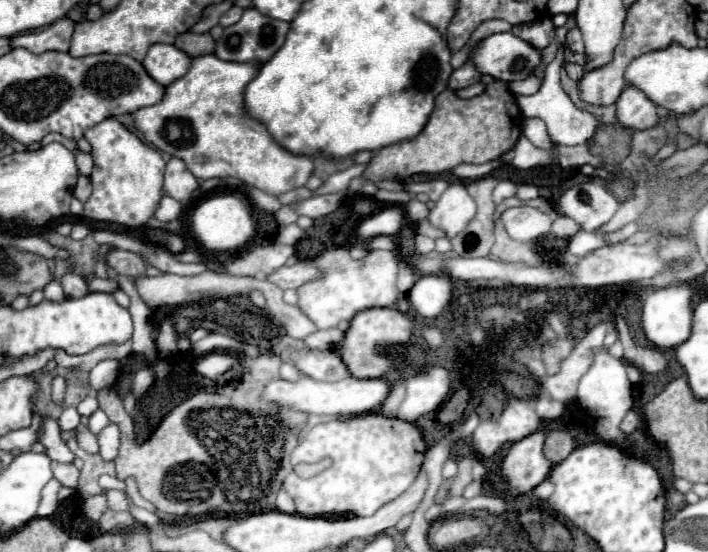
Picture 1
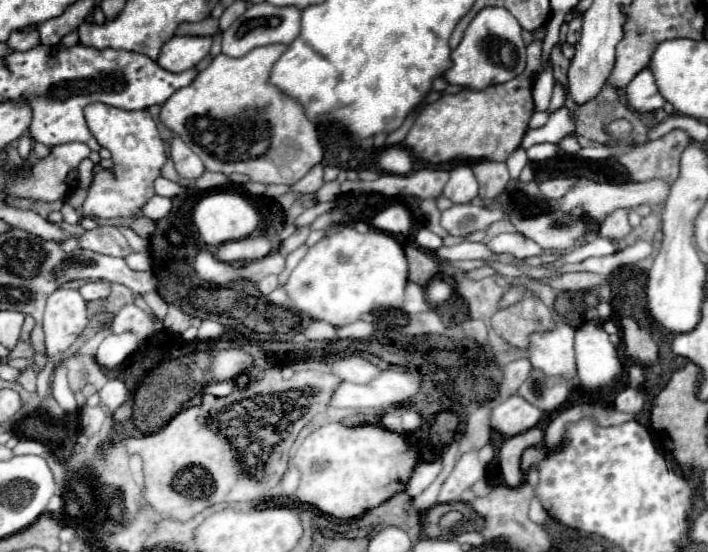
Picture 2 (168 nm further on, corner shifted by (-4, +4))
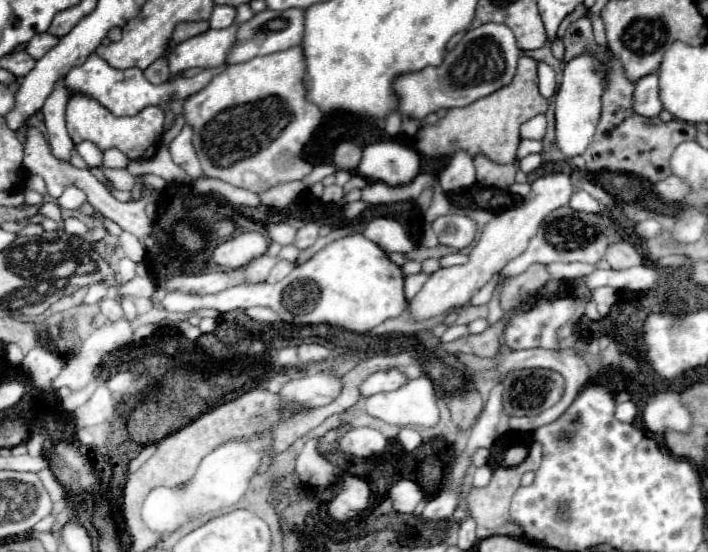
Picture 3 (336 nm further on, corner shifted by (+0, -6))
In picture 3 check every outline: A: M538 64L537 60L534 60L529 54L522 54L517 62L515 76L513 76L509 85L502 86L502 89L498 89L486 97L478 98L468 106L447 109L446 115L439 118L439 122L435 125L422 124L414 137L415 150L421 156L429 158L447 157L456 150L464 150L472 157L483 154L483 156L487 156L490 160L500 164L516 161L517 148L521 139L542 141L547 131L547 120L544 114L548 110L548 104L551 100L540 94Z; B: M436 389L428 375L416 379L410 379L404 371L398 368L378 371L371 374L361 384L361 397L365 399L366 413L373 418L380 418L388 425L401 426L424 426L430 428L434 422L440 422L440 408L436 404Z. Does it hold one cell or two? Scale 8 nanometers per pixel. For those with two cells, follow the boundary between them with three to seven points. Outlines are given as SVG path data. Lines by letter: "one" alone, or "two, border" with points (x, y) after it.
A: two, border (543, 115), (537, 113), (519, 127), (519, 136), (521, 138)
B: two, border (411, 379), (400, 387), (389, 391), (373, 393), (364, 398)

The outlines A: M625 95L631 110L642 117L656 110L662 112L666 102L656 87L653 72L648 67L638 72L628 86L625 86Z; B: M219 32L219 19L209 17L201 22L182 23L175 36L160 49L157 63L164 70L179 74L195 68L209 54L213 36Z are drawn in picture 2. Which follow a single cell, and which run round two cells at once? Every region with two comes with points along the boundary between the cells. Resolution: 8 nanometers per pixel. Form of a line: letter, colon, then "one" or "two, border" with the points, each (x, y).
A: one
B: two, border (175, 35), (203, 35), (211, 37)

